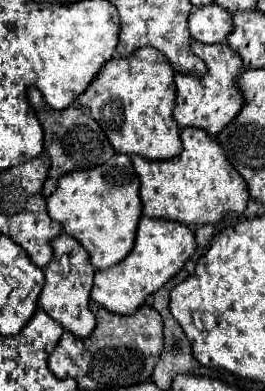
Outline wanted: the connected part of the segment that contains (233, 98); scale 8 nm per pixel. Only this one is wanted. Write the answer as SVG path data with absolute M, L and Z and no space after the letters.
M193 42L191 50L207 64L207 74L201 78L195 78L189 74L175 74L177 104L173 110L173 118L177 120L179 126L195 126L195 128L207 130L207 134L217 136L237 116L237 112L243 106L243 94L235 84L235 76L241 72L243 62L239 54L229 48L227 42L221 42L221 44Z

